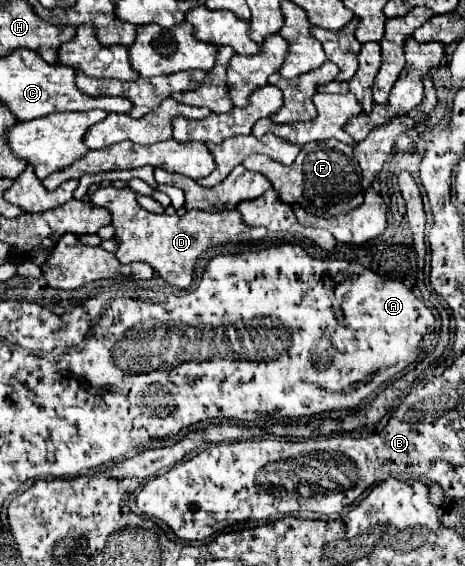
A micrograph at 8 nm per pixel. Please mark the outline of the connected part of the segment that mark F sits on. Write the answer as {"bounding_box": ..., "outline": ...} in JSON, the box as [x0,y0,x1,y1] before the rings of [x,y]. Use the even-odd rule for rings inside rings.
{"bounding_box":[244,140,364,218],"outline":[[[336,140],[312,142],[302,146],[292,166],[280,166],[276,162],[272,164],[270,162],[272,160],[268,160],[266,156],[252,156],[244,162],[244,166],[248,170],[264,172],[274,184],[278,198],[286,204],[300,204],[308,214],[320,218],[334,218],[362,204],[362,196],[364,196],[362,174],[360,174],[360,166],[356,164],[352,146],[346,146],[342,142],[336,144]]]}

